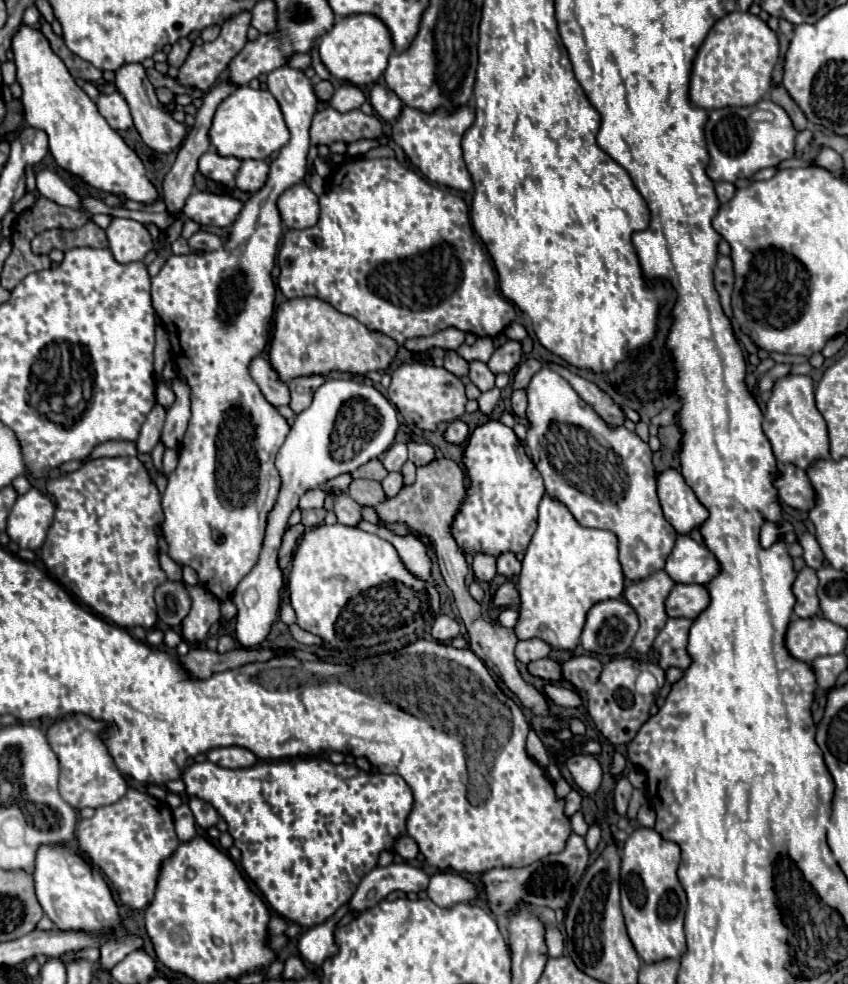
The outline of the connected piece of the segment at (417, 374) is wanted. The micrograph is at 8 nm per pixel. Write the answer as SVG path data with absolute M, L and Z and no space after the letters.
M423 361L402 364L391 373L388 398L408 425L416 425L426 431L436 431L438 423L450 423L462 417L468 401L464 395L464 385L456 375L448 373L444 367L434 367Z

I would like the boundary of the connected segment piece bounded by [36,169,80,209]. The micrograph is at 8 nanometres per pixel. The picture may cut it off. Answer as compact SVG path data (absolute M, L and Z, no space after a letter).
M40 171L36 175L36 185L38 185L38 193L58 205L64 207L74 207L80 209L80 197L54 173L54 171Z

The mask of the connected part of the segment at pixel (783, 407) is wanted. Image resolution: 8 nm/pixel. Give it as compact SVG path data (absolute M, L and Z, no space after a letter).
M784 375L774 381L772 395L766 405L762 429L768 437L774 457L780 463L792 463L800 469L808 469L814 459L828 459L828 429L826 421L814 405L814 381L810 375Z

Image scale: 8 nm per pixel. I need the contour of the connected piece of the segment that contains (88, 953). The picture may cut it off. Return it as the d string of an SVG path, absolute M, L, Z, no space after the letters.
M90 947L90 949L76 951L76 953L66 953L62 959L68 961L68 959L72 959L72 957L84 957L84 959L88 959L88 961L92 961L92 963L98 963L98 961L100 961L100 949L98 949L98 947Z

